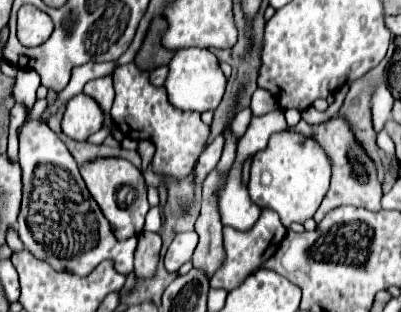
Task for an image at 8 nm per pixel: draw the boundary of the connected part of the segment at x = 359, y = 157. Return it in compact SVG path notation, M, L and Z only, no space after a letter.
M334 116L328 122L316 124L316 126L308 124L306 120L300 120L292 130L318 140L332 158L332 184L330 184L330 190L328 190L324 202L320 204L318 212L314 214L316 222L320 222L330 210L334 210L334 208L338 208L342 204L362 206L362 208L368 208L368 210L374 210L374 212L382 210L382 206L380 206L382 180L378 178L376 164L370 160L370 156L366 154L366 150L362 148L362 144L354 136L354 130L350 126L350 122L344 116Z

